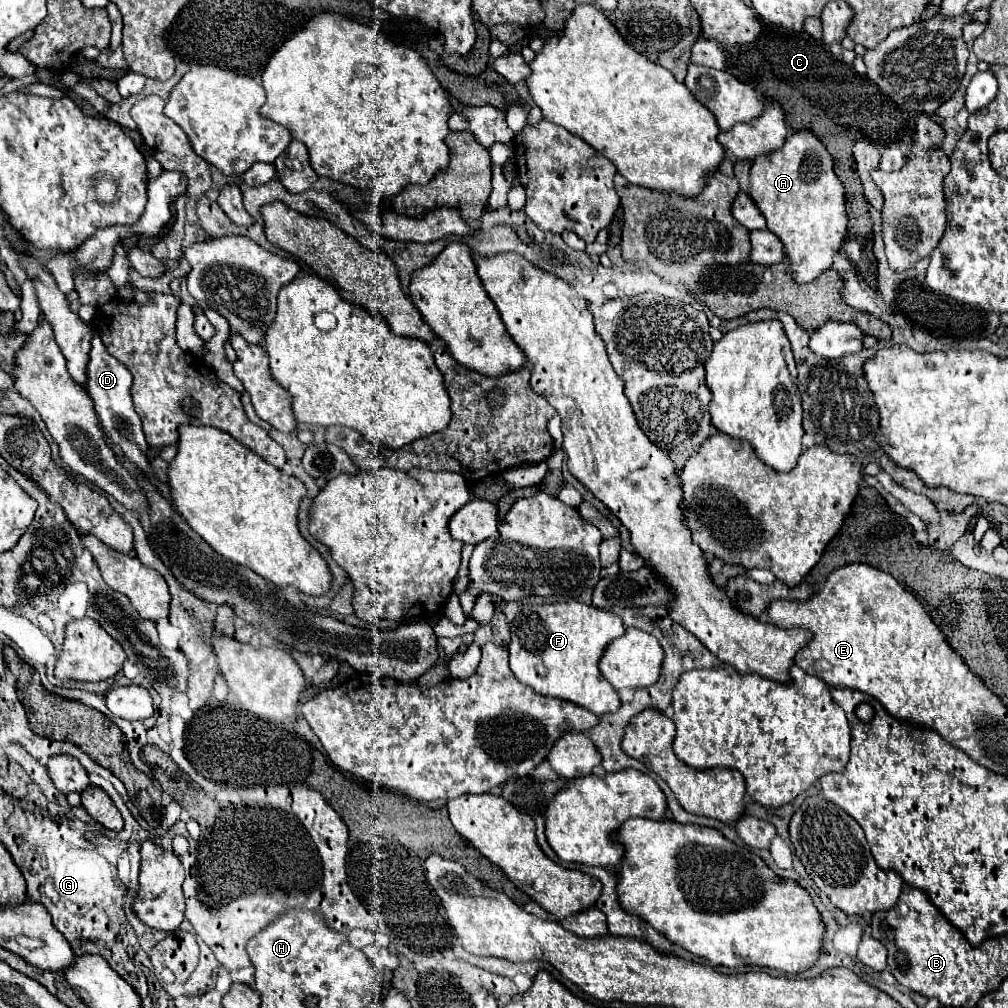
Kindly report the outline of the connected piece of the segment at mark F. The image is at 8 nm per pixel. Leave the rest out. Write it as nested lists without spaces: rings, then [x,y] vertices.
[[[580,601],[536,605],[524,609],[512,621],[512,641],[508,645],[510,667],[518,681],[540,695],[572,701],[596,715],[612,713],[620,707],[620,699],[616,689],[598,671],[598,659],[606,645],[622,635],[622,619],[612,611]]]

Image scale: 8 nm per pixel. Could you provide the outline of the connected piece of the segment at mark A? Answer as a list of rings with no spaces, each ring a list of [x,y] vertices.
[[[798,129],[790,133],[784,141],[784,145],[778,151],[772,151],[770,155],[760,155],[754,159],[750,169],[750,197],[766,217],[768,229],[778,235],[784,243],[784,249],[788,253],[788,259],[792,263],[792,273],[798,283],[810,283],[820,273],[832,267],[832,259],[842,247],[846,239],[846,195],[844,187],[834,173],[834,161],[824,143],[810,131],[810,129]]]

